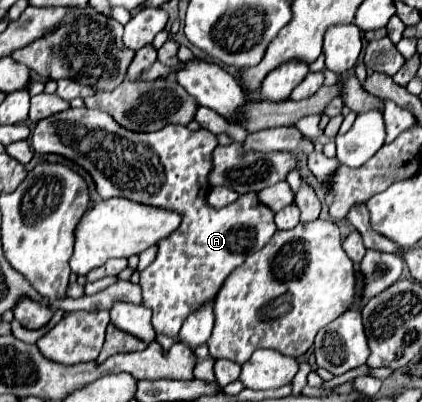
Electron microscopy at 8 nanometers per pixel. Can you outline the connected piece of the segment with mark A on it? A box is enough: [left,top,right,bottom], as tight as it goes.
[30,108,276,338]

